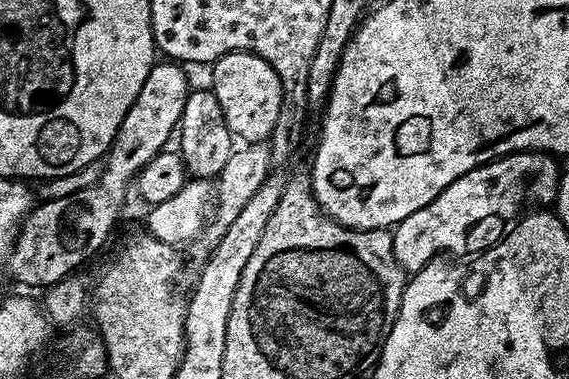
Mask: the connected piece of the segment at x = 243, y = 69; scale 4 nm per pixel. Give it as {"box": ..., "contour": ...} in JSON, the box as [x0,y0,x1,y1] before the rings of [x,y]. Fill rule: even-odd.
{"box":[211,50,281,144],"contour":[[[232,50],[227,56],[212,63],[211,70],[211,88],[219,100],[219,108],[223,108],[229,131],[245,144],[265,142],[273,133],[275,120],[279,120],[281,103],[279,76],[273,71],[271,64],[246,50]]]}

